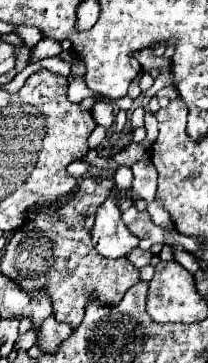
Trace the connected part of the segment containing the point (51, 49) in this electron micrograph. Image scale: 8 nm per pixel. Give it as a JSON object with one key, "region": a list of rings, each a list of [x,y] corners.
{"region":[[[44,38],[35,47],[31,55],[31,63],[37,63],[41,59],[54,57],[62,52],[61,43],[55,39]]]}

